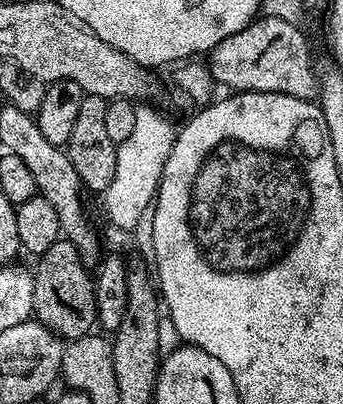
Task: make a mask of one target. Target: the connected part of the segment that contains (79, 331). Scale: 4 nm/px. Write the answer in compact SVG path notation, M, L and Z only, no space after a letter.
M59 239L52 243L52 247L48 247L48 251L41 253L37 261L38 269L33 270L33 316L66 343L91 336L98 319L94 277L91 270L90 273L86 270L89 268L87 262L83 261L80 251L76 251L71 241Z

